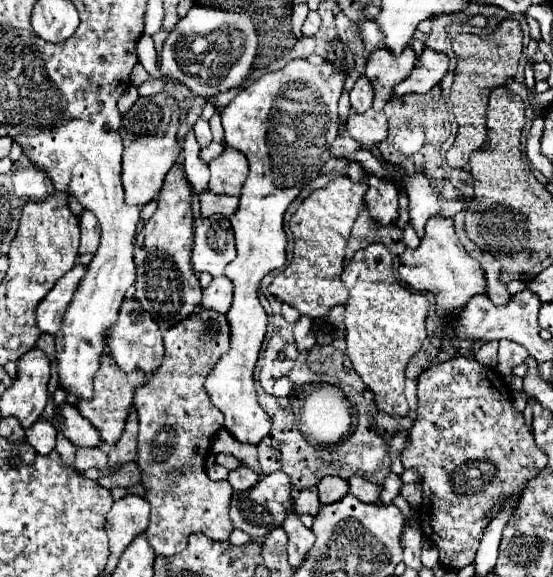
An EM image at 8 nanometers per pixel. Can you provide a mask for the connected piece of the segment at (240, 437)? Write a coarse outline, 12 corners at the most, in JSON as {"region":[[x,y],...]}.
{"region":[[305,59],[223,111],[249,177],[229,219],[231,345],[205,391],[259,445],[261,279],[285,265],[283,213],[319,177],[345,73]]}

